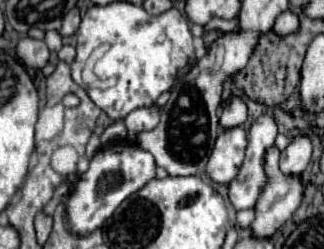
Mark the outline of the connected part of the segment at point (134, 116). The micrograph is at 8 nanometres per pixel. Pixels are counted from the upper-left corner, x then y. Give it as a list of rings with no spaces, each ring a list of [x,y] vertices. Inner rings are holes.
[[[156,106],[138,108],[138,110],[130,112],[124,118],[124,124],[126,124],[126,130],[128,130],[128,140],[136,142],[136,134],[140,134],[144,130],[152,130],[158,124],[158,118],[160,118],[160,110]]]

